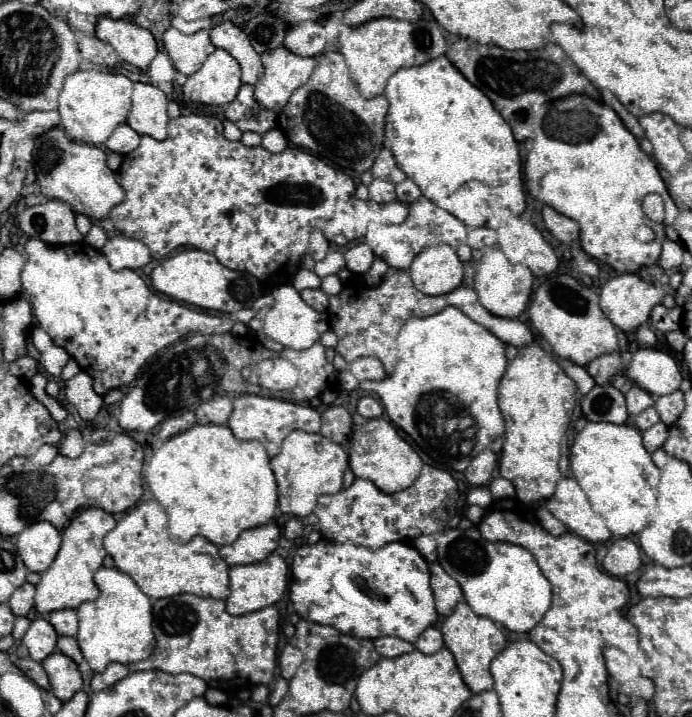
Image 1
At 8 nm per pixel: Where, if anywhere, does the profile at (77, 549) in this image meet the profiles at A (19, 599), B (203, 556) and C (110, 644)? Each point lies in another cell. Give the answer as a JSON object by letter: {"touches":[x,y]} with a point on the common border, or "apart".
{"A":{"touches":[34,596]},"B":{"touches":[104,536]},"C":{"touches":[97,588]}}

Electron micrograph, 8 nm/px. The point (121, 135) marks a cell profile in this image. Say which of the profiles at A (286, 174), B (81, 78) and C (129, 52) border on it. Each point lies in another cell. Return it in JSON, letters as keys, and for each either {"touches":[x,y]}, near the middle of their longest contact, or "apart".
{"A":{"touches":[134,148]},"B":{"touches":[112,132]},"C":"apart"}

